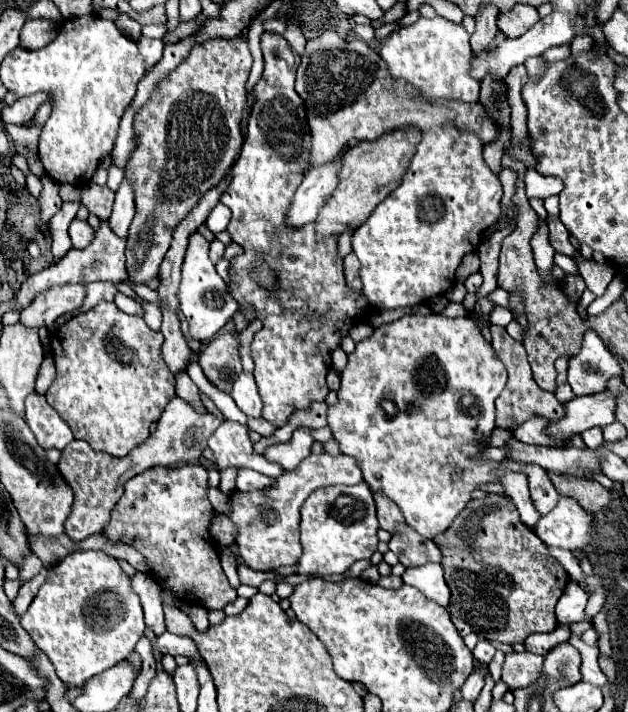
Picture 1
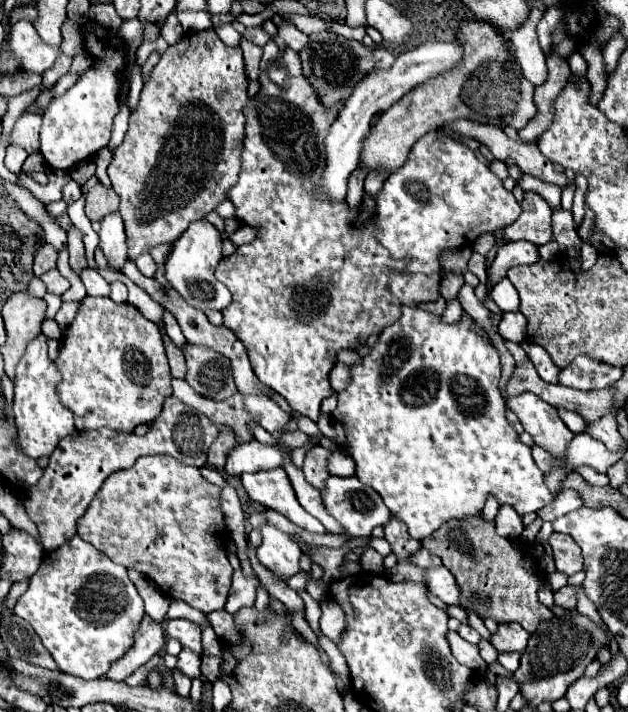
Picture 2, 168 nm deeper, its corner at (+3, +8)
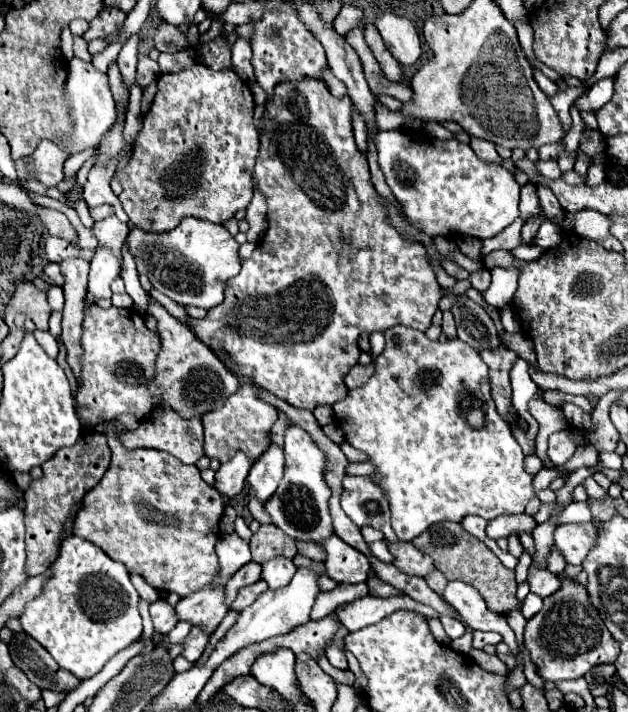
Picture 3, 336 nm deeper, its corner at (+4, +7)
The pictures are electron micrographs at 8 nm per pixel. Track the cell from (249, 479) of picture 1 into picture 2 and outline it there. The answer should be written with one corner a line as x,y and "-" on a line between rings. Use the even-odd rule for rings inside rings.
285,469
243,473
241,481
253,501
285,515
301,529
307,529
311,533
325,533
325,527
299,505

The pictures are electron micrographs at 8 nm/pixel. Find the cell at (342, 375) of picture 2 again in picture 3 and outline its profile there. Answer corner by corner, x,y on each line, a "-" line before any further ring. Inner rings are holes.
374,362
368,364
368,366
356,364
356,366
350,370
350,374
346,376
346,386
348,386
348,390
364,386
364,384
368,382
368,378
372,376
372,370
374,370

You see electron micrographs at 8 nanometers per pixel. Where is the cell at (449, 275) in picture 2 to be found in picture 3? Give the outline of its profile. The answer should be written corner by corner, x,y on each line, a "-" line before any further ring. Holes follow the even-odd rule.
444,312
444,322
442,322
442,334
446,336
446,340
454,340
456,338
456,328
454,328
454,318
448,312

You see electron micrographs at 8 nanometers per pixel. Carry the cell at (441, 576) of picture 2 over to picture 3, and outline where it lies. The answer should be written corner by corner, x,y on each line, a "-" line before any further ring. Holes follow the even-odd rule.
448,582
444,590
444,598
458,610
458,614
464,618
464,622
472,630
496,630
502,634
504,642
508,645
510,652
516,656
518,646
514,630
508,626
506,616
500,616
492,610
488,610
484,598
480,592
464,582

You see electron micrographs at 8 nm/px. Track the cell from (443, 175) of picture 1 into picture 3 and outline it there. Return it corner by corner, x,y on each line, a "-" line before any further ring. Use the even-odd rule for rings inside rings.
384,130
376,136
376,148
378,166
384,172
392,194
398,198
404,210
408,210
408,218
412,222
420,222
422,230
432,238
460,234
486,240
500,234
508,224
512,224
520,216
520,184
516,182
514,174
498,162
480,160
468,144
458,142
456,138
440,140
428,132

